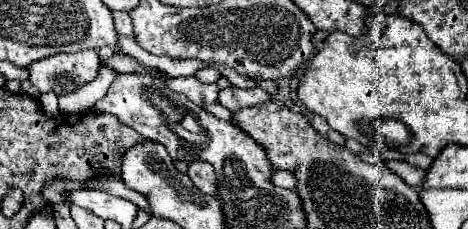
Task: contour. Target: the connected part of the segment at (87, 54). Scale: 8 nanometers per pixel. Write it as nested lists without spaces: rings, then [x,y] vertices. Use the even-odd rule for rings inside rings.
[[[80,51],[70,55],[54,55],[52,59],[40,59],[40,63],[32,63],[30,81],[40,89],[40,93],[56,91],[64,93],[68,87],[82,87],[90,83],[100,67],[100,59],[96,51]]]

